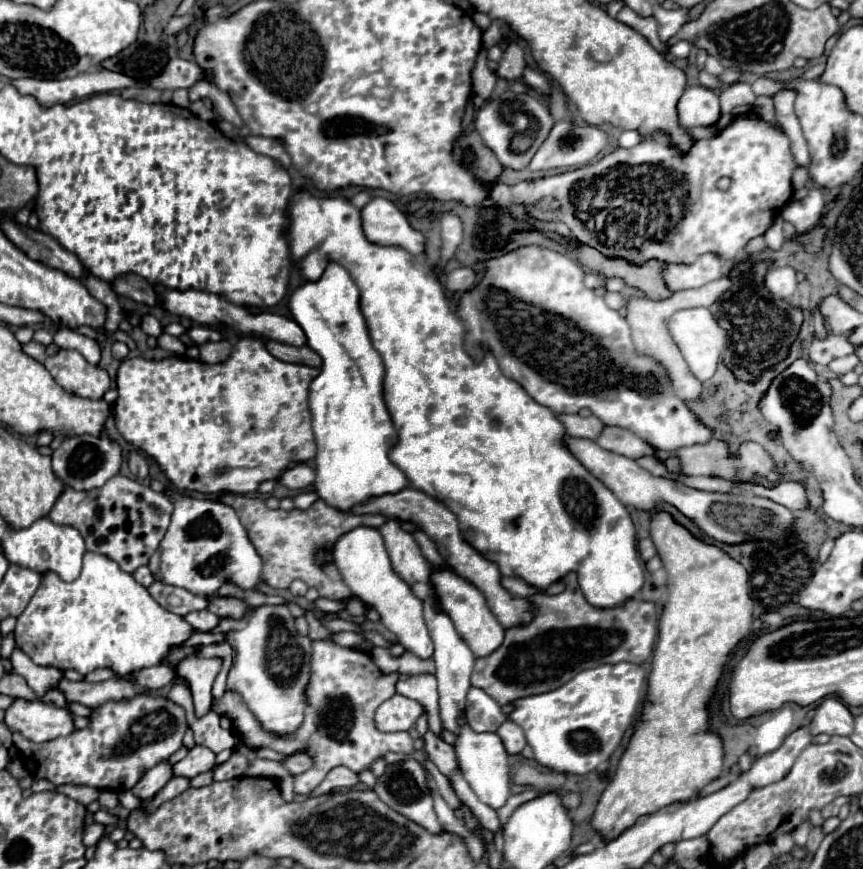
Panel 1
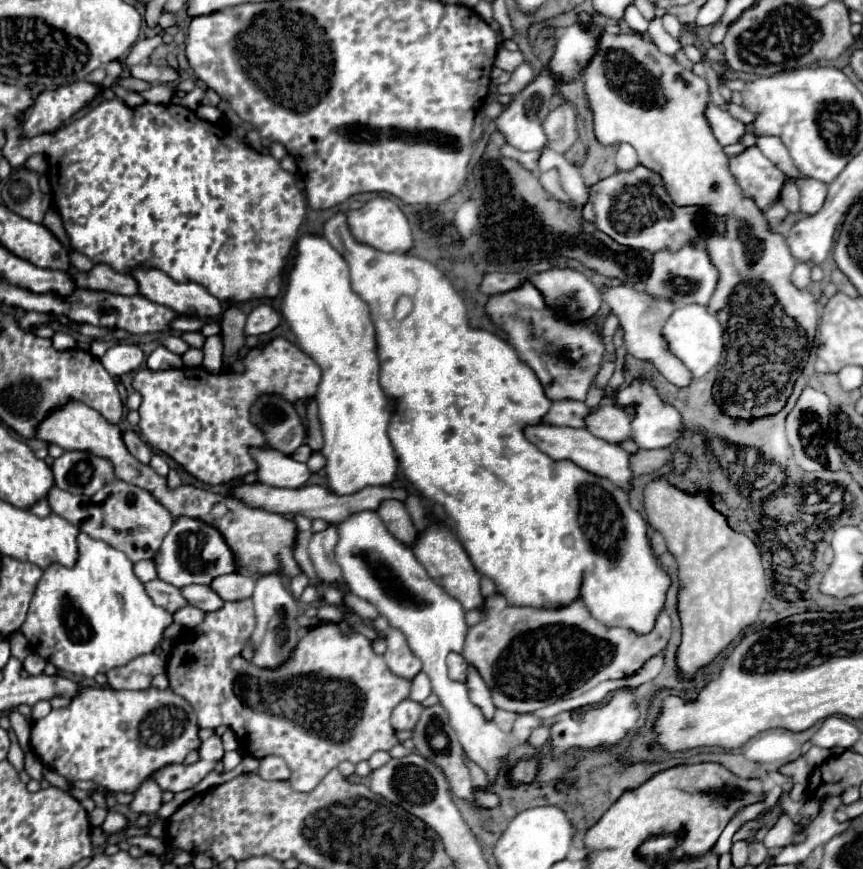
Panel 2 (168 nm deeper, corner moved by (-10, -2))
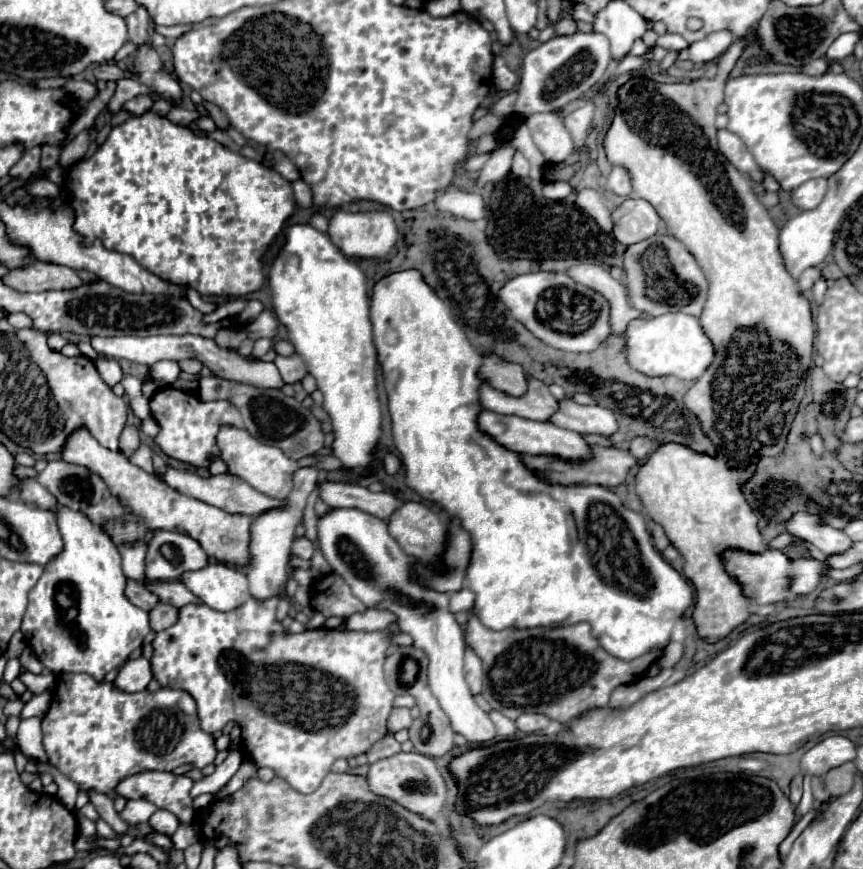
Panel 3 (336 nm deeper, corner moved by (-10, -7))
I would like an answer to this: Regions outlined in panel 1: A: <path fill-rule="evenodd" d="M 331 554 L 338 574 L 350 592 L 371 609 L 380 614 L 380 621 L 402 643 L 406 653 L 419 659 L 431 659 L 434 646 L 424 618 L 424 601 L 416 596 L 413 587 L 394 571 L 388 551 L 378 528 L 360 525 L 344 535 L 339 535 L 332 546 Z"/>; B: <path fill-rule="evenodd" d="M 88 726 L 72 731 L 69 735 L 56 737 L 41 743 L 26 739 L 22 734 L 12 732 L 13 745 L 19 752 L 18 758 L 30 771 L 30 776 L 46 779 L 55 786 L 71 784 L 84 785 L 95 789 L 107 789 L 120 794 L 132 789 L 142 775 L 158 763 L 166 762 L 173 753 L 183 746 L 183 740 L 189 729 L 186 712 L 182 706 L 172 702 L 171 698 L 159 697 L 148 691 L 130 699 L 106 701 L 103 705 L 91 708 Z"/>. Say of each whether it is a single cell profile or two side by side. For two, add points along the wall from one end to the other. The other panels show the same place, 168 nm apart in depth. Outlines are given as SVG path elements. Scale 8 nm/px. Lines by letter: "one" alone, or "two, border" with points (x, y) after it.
A: one
B: one

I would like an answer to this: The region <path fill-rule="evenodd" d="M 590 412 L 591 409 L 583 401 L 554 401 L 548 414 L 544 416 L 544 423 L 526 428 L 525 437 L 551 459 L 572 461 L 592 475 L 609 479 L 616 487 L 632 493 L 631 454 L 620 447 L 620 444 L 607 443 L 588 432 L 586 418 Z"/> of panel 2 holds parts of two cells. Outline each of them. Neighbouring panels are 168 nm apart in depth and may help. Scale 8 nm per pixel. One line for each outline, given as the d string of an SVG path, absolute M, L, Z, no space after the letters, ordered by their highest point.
M554 401L543 421L549 425L572 427L574 429L587 428L586 418L588 418L590 412L591 409L583 401Z
M546 423L526 428L525 437L536 445L536 448L540 449L542 453L546 453L548 457L551 457L551 459L555 459L555 461L572 461L572 463L576 463L578 467L589 471L592 475L609 479L616 487L632 493L633 473L631 454L626 449L620 447L620 444L607 443L607 441L592 435L592 433L588 432L587 428L574 429L572 427L549 425Z

